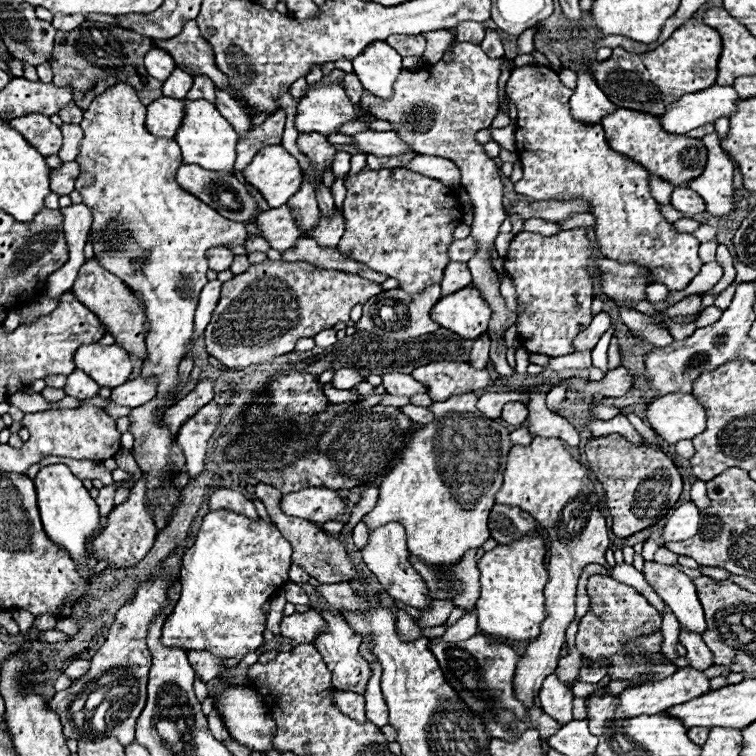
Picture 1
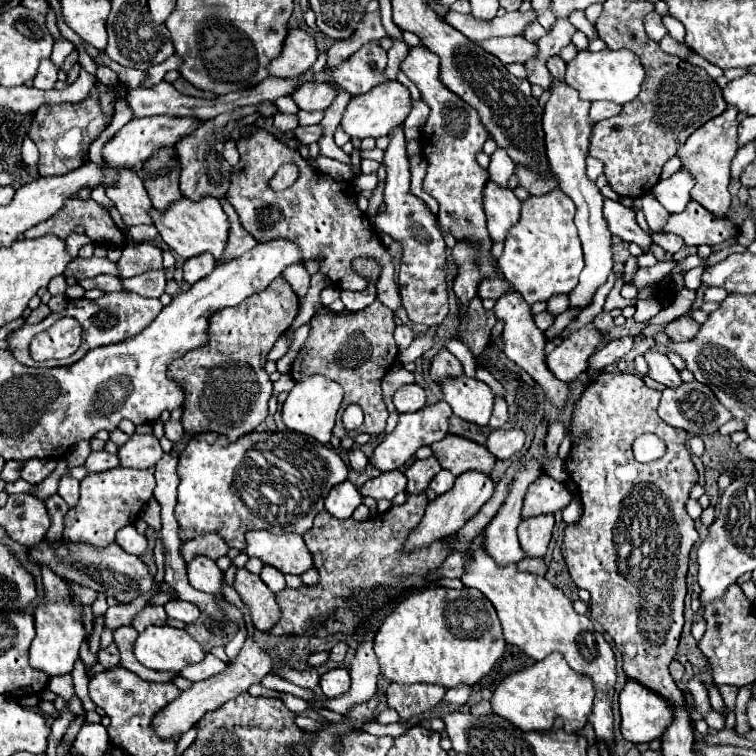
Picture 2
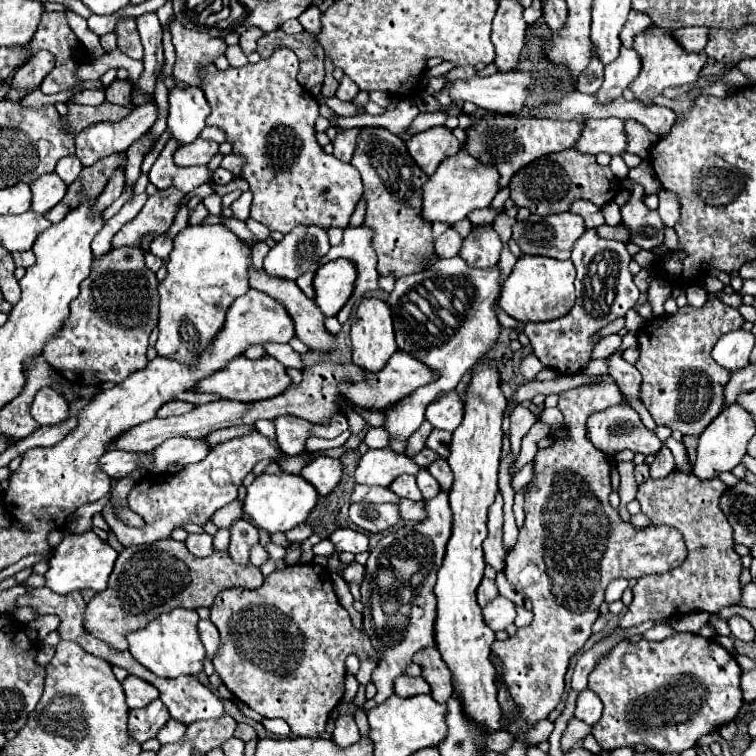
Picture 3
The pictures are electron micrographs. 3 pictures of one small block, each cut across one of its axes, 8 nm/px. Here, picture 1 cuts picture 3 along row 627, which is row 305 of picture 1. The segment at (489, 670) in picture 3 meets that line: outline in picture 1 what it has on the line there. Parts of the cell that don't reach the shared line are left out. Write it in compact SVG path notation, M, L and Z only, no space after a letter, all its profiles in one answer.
M462 288L450 296L442 296L432 308L430 318L442 328L474 340L486 332L490 314L492 310L480 300L480 294L474 288Z

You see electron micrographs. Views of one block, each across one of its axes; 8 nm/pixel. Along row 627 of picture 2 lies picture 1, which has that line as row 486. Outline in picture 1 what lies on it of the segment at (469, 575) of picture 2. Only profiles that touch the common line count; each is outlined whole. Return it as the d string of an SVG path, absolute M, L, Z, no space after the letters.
M534 438L530 446L516 446L508 452L504 482L496 492L496 504L518 506L530 512L542 526L550 544L550 578L544 590L546 618L540 626L540 636L528 644L526 654L520 660L520 668L516 670L516 696L520 696L524 704L532 704L544 676L552 674L558 666L564 632L574 620L576 584L582 568L588 564L608 566L604 560L604 552L608 550L608 528L606 518L598 510L598 496L594 488L596 482L590 472L570 456L558 438Z

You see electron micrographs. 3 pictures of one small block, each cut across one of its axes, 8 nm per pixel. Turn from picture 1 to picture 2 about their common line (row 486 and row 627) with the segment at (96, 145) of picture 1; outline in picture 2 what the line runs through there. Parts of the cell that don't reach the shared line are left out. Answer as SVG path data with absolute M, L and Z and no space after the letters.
M148 626L138 636L134 654L140 664L152 670L182 670L204 658L200 644L186 630L172 626Z

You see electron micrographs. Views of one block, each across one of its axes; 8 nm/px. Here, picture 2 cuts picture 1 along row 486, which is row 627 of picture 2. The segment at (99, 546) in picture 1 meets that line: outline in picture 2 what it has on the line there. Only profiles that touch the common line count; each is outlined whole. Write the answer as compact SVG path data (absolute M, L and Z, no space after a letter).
M146 604L132 620L132 626L138 632L144 632L144 628L148 626L164 626L166 624L166 612L164 606L154 606L154 604Z

